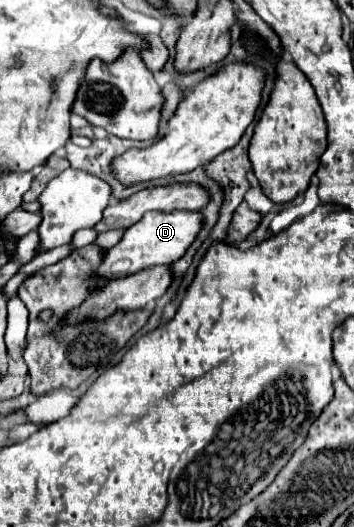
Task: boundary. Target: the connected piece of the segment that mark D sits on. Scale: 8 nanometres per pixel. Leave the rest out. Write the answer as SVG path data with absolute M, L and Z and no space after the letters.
M148 212L138 224L130 226L122 240L108 250L96 276L114 280L156 264L174 264L186 254L202 230L202 212Z

